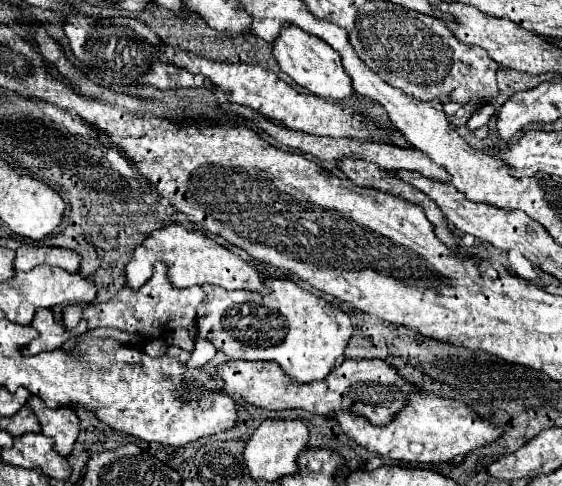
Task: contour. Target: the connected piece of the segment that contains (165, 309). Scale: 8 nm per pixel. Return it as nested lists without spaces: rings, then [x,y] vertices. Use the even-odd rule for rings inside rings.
[[[156,263],[154,275],[148,279],[146,285],[142,285],[138,291],[134,289],[120,289],[110,301],[88,305],[84,309],[84,317],[88,321],[90,329],[96,327],[118,327],[128,333],[140,333],[140,335],[166,335],[168,329],[180,325],[188,327],[196,317],[196,307],[206,297],[202,287],[190,287],[190,289],[176,289],[168,281],[168,273],[164,265]]]

